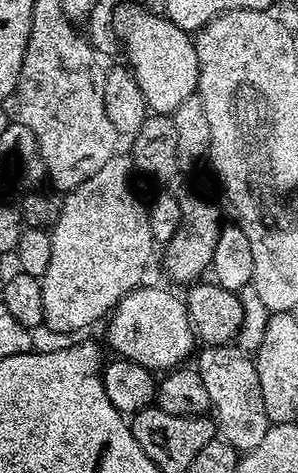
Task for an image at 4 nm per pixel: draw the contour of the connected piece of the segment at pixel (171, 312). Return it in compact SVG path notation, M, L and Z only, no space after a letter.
M139 287L118 300L109 314L106 337L119 358L135 361L151 371L177 369L195 352L196 334L185 300L166 289Z

